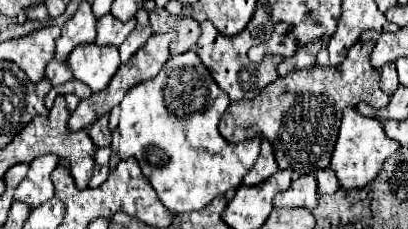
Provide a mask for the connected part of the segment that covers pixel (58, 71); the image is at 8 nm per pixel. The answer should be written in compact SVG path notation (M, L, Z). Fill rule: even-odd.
M51 59L45 71L45 77L51 79L53 85L63 85L69 79L73 79L73 71L69 71L69 63L57 63L57 59Z

